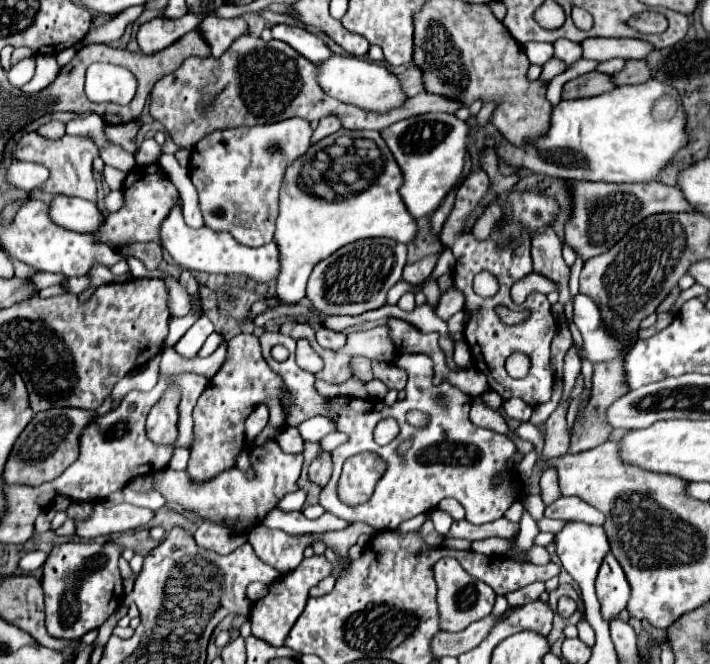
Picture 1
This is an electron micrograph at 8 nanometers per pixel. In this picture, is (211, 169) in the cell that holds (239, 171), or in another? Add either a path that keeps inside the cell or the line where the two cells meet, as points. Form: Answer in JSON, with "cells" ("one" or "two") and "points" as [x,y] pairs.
{"cells":"one","points":[[225,165]]}

